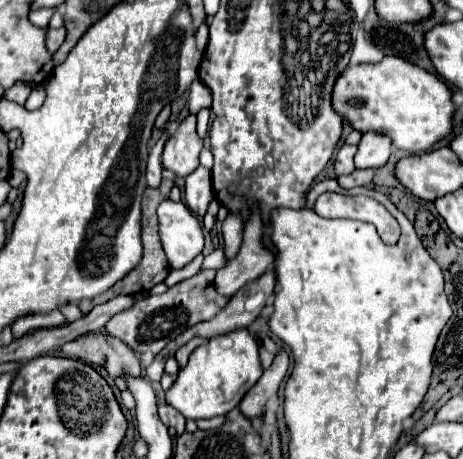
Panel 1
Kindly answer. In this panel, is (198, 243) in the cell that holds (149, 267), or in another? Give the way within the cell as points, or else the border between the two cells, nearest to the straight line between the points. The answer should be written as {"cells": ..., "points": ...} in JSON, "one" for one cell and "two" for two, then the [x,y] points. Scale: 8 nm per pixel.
{"cells":"two","points":[[169,198],[160,202],[157,209],[157,217],[159,220],[161,243],[171,268]]}

